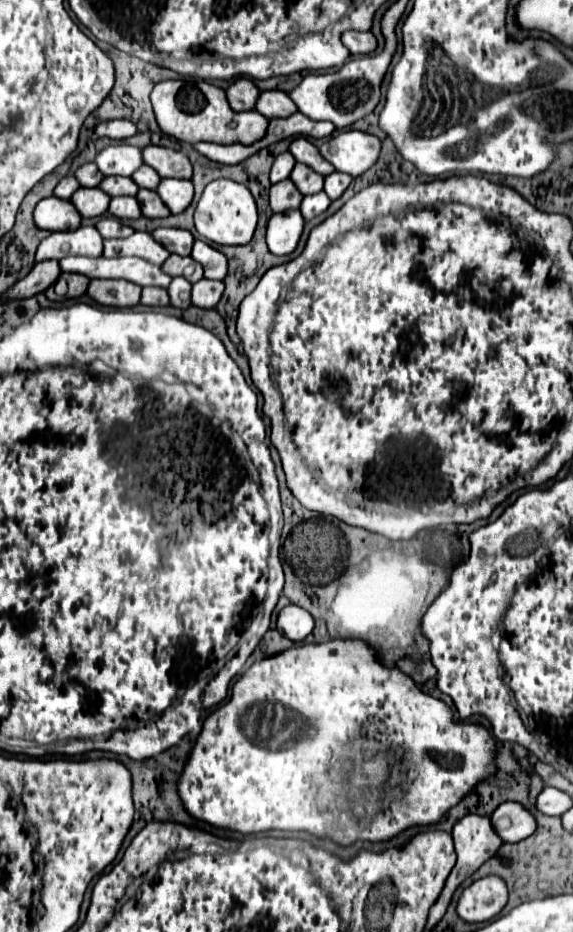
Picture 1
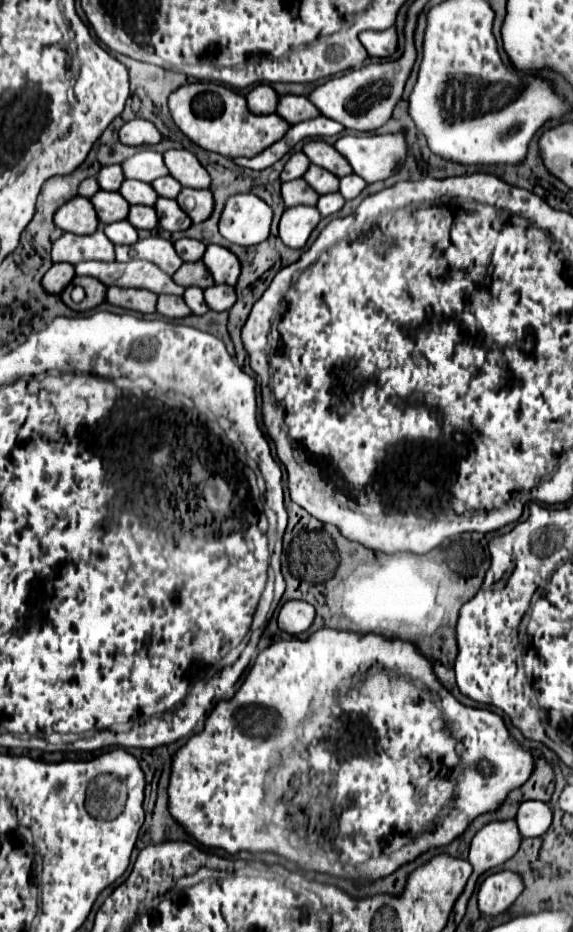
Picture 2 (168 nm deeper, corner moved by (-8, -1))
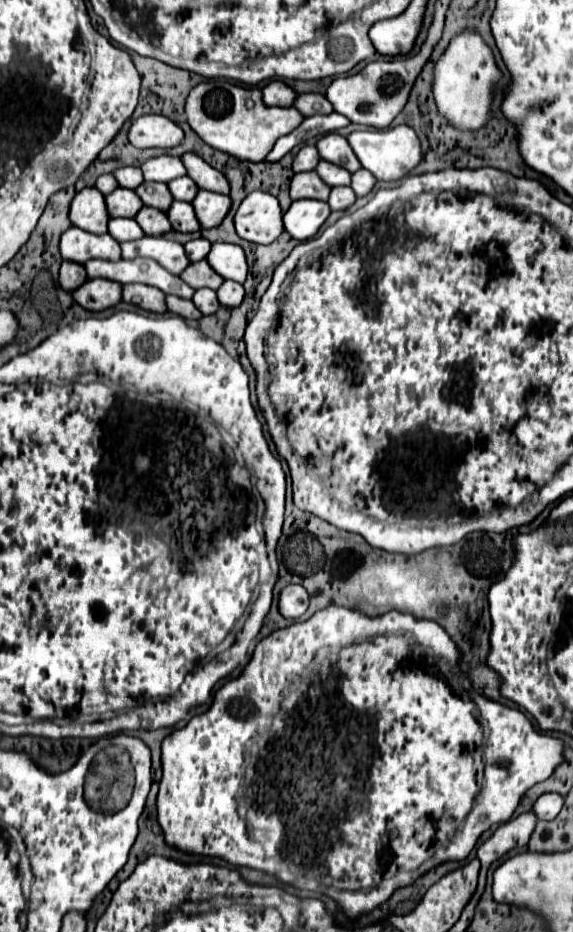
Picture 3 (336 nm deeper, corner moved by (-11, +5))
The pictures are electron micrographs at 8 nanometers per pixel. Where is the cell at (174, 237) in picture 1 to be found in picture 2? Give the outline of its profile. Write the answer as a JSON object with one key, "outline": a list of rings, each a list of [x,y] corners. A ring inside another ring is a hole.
{"outline":[[[181,238],[181,240],[175,240],[175,250],[183,258],[183,262],[195,262],[203,258],[205,244],[193,238]]]}

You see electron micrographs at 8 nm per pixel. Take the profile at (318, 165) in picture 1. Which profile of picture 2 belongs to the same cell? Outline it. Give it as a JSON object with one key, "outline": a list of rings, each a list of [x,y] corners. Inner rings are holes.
{"outline":[[[311,140],[311,142],[307,142],[303,146],[303,152],[305,152],[305,156],[313,164],[317,164],[317,166],[333,172],[339,178],[345,176],[345,174],[349,174],[349,172],[353,172],[351,166],[349,166],[349,162],[333,146],[329,146],[323,140]]]}

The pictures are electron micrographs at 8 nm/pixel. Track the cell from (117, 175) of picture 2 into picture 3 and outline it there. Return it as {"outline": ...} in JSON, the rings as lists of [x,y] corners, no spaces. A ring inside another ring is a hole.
{"outline":[[[126,166],[126,168],[120,168],[114,172],[116,180],[120,182],[122,188],[130,188],[130,190],[136,190],[136,186],[140,186],[144,182],[144,176],[140,174],[140,168],[134,168],[134,166]]]}

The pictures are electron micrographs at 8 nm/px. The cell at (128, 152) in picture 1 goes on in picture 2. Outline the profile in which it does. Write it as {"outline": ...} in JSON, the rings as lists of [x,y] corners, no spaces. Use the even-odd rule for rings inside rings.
{"outline":[[[143,150],[133,154],[121,164],[121,168],[125,178],[135,178],[141,182],[153,182],[155,178],[169,174],[167,166],[163,164],[163,156],[153,150]]]}

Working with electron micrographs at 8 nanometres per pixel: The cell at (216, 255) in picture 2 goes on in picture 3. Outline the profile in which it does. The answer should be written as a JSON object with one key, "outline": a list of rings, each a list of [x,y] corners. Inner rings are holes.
{"outline":[[[216,242],[216,244],[212,244],[212,250],[210,250],[206,260],[222,278],[236,280],[240,284],[246,280],[248,266],[246,266],[244,250],[240,246]]]}

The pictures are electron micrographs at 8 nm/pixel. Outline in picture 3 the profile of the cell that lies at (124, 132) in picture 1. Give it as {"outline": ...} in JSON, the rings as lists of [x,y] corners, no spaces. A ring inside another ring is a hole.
{"outline":[[[144,114],[132,122],[128,138],[136,148],[174,148],[184,140],[184,132],[160,114]]]}

